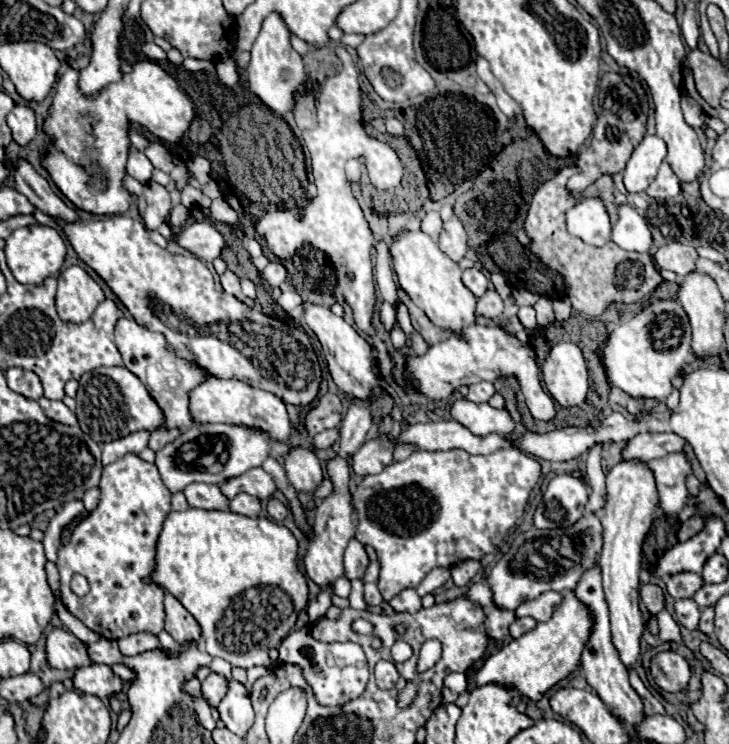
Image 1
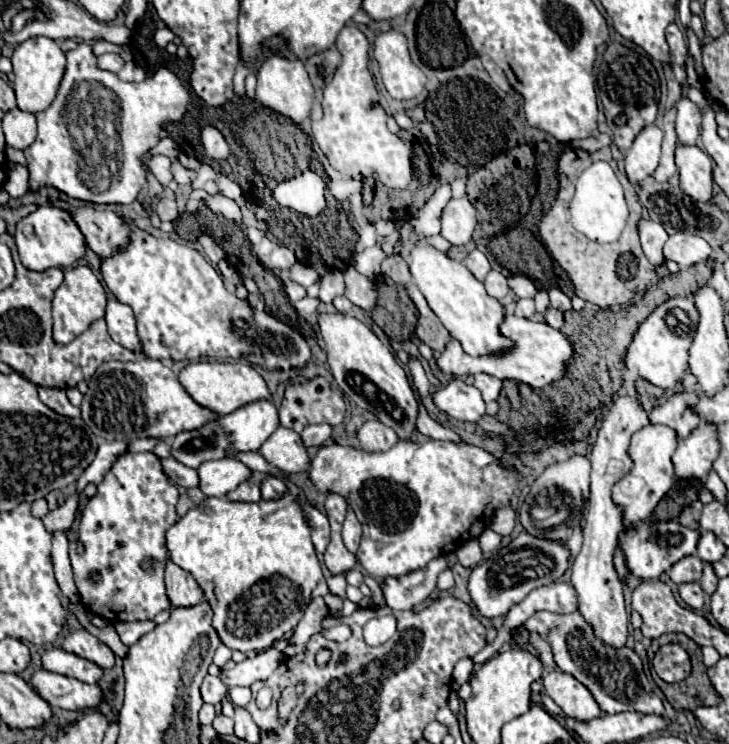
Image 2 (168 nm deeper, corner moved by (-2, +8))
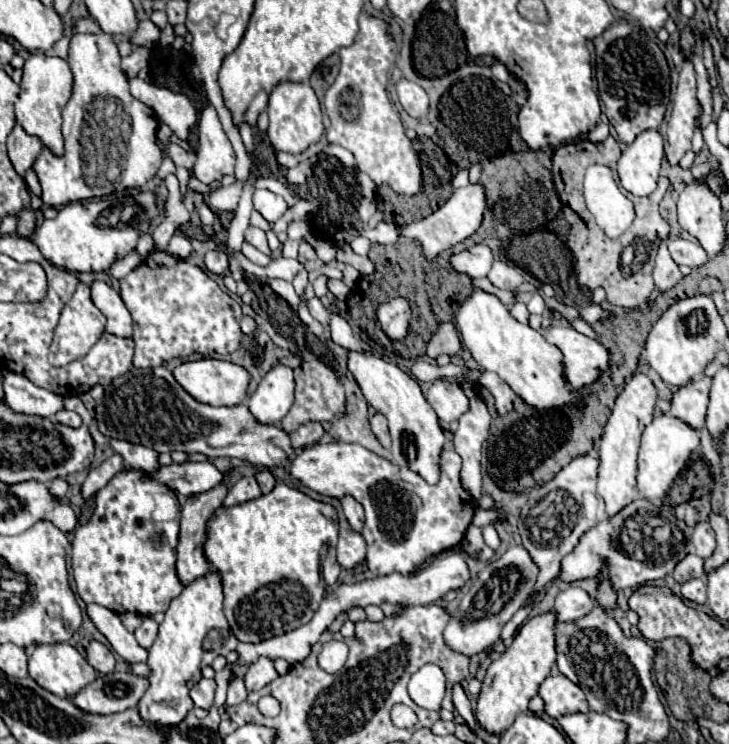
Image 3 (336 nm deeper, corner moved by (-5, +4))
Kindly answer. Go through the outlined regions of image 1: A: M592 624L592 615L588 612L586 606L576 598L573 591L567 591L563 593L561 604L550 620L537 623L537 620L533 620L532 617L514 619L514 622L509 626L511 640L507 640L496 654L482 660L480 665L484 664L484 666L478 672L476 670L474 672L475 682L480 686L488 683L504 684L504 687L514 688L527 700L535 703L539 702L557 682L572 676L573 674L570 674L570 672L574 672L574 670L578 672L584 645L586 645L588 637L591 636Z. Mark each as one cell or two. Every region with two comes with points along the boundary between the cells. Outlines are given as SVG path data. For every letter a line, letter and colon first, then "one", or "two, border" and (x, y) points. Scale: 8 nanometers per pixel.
A: two, border (537, 623), (532, 629), (525, 631), (517, 638), (511, 639)

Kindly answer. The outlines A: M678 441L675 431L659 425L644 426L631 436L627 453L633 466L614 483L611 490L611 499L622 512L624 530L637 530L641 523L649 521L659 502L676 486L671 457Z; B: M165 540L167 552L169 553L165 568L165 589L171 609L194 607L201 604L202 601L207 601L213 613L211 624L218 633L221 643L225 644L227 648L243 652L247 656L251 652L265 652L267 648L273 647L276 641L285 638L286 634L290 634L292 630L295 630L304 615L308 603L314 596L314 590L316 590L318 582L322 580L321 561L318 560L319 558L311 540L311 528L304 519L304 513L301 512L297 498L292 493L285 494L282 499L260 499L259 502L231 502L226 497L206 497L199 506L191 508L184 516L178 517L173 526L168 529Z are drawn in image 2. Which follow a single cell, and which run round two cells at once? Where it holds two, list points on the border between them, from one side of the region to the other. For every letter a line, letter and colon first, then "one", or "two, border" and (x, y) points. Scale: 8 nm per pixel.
A: one
B: two, border (168, 559), (190, 576), (205, 600)

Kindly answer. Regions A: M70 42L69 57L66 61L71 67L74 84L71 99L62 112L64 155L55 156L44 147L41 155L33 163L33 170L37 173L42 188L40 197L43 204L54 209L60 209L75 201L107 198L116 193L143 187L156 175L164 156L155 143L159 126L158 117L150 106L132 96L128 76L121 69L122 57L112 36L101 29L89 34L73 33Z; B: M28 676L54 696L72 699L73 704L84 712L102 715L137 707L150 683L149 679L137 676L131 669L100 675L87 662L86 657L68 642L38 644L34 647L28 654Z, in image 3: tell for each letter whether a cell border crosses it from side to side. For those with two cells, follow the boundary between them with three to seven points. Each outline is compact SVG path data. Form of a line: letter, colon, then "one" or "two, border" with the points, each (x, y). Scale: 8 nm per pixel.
A: one
B: two, border (99, 674), (86, 685), (72, 699)

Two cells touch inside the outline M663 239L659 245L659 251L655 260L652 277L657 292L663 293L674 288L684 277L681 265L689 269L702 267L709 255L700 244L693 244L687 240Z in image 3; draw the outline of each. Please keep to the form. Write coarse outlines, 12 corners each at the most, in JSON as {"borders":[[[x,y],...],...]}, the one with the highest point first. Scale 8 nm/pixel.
{"borders":[[[661,241],[652,273],[660,293],[674,288],[685,273]],[[670,239],[669,253],[677,265],[694,270],[710,260],[700,244]]]}

